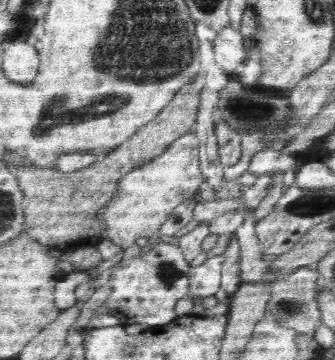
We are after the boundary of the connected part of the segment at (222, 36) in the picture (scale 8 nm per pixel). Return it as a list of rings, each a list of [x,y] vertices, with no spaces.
[[[230,26],[224,27],[216,33],[213,44],[218,67],[228,75],[237,76],[245,63],[246,47],[244,45],[247,45],[240,32]]]

